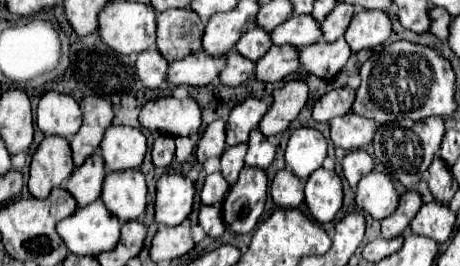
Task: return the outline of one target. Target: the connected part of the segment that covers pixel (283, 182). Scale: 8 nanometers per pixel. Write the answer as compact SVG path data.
M279 170L271 182L271 198L281 208L297 208L303 202L303 182L291 170Z

